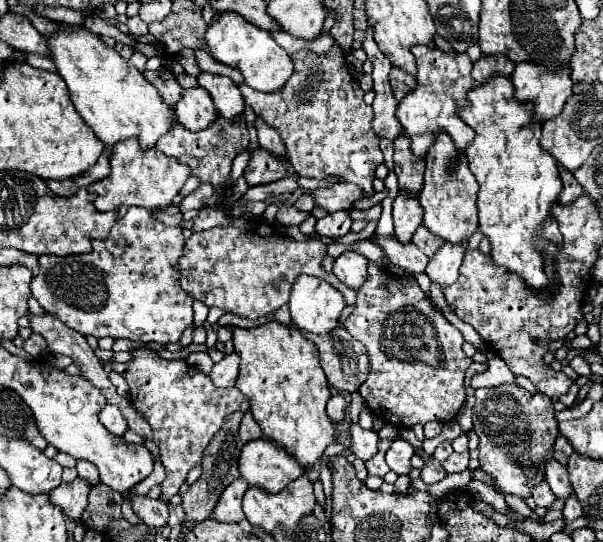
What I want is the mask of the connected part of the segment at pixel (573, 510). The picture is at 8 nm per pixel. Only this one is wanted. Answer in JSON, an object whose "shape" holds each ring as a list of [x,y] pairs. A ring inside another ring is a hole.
{"shape":[[[571,495],[571,497],[565,501],[565,509],[563,509],[563,521],[565,521],[565,525],[571,525],[571,523],[573,523],[575,519],[579,519],[581,515],[583,515],[581,505],[579,505],[577,497]]]}

